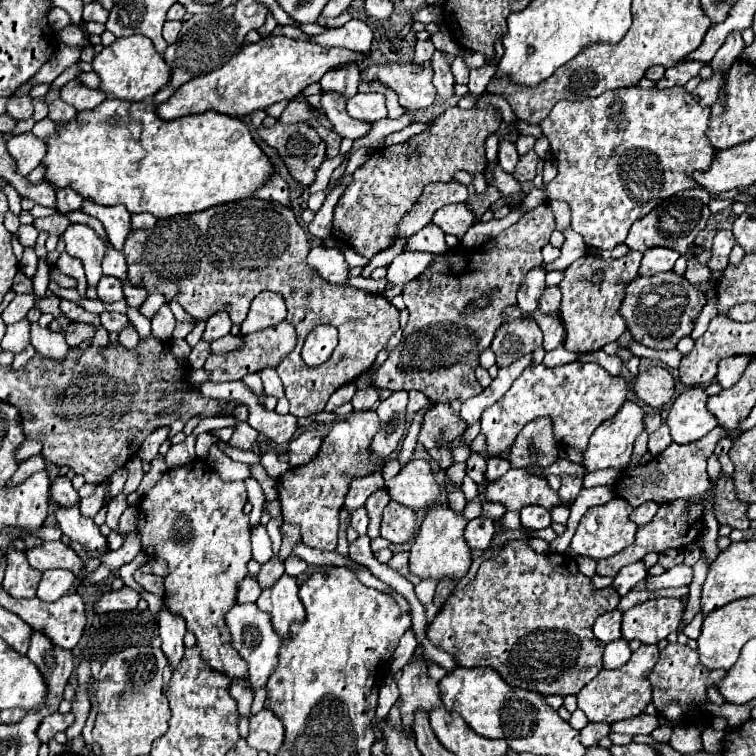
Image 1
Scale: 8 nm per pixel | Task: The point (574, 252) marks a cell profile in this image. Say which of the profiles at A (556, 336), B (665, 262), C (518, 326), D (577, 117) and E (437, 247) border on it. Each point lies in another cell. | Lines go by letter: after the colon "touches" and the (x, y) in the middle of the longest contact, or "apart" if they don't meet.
A: apart
B: apart
C: apart
D: touches (579, 235)
E: apart

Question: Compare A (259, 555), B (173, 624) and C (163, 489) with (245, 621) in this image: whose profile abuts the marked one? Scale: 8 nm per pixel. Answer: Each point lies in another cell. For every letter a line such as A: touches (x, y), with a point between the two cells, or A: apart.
A: apart
B: apart
C: touches (236, 649)

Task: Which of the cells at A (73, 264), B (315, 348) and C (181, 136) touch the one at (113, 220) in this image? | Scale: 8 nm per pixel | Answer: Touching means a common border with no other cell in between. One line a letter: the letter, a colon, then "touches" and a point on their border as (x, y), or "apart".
A: apart
B: apart
C: touches (110, 206)

